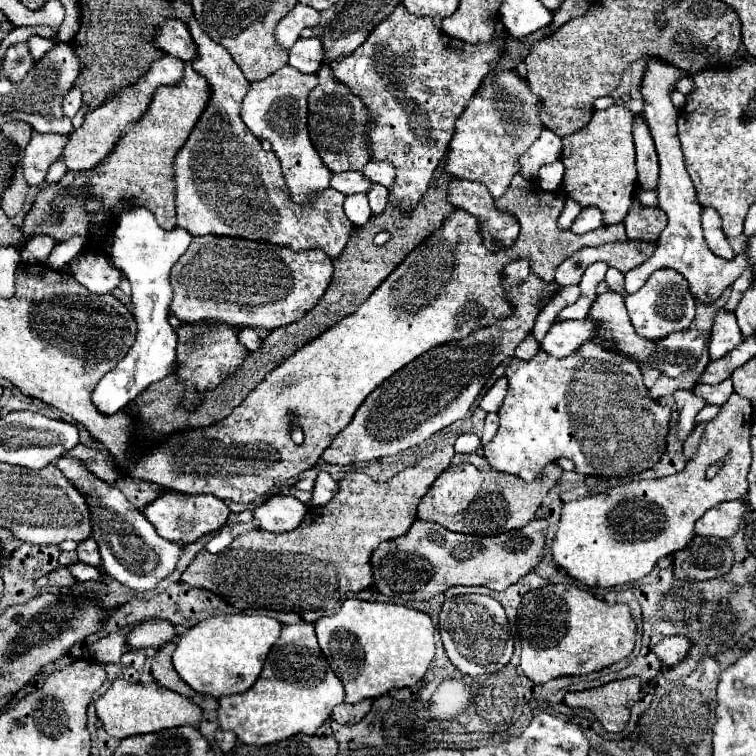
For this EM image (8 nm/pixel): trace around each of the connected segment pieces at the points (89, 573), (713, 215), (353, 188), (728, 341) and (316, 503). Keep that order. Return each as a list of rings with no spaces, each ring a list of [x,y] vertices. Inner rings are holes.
[[[76,563],[76,565],[68,565],[70,573],[78,579],[78,581],[88,581],[88,579],[100,579],[100,569],[92,567],[92,565],[84,565],[84,563]]]
[[[708,207],[702,209],[702,227],[704,227],[706,243],[712,249],[712,253],[716,253],[718,257],[724,257],[724,259],[732,259],[734,251],[722,233],[722,223],[720,223],[716,209],[708,209]]]
[[[344,171],[332,175],[330,187],[344,193],[344,195],[354,195],[354,193],[368,193],[370,189],[370,179],[362,171]]]
[[[718,309],[714,313],[712,323],[712,337],[710,337],[710,361],[724,357],[728,351],[732,351],[742,341],[742,331],[738,327],[734,311],[728,313],[728,309]]]
[[[320,471],[318,477],[316,477],[316,485],[312,489],[312,499],[310,499],[310,505],[312,507],[320,507],[320,505],[326,505],[334,493],[338,491],[338,483],[326,473],[326,471]]]

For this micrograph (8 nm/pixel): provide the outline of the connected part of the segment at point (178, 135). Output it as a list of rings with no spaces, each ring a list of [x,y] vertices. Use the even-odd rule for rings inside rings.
[[[188,63],[184,79],[174,87],[160,87],[154,93],[150,109],[144,113],[136,127],[126,129],[124,137],[118,141],[116,149],[108,155],[106,161],[88,171],[66,171],[58,183],[44,185],[44,189],[40,189],[32,203],[32,209],[24,217],[22,241],[26,243],[34,235],[48,235],[56,243],[62,243],[74,235],[80,235],[86,239],[86,247],[100,253],[110,253],[118,215],[126,207],[146,207],[154,213],[162,229],[176,227],[172,163],[176,153],[186,143],[200,113],[204,111],[208,95],[210,91],[206,79],[198,75]],[[88,199],[98,199],[102,203],[102,209],[98,213],[102,221],[98,225],[86,211]]]

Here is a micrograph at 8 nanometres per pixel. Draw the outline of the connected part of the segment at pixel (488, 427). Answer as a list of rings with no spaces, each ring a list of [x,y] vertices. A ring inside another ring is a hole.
[[[488,413],[486,415],[486,425],[484,425],[484,433],[482,433],[482,443],[490,443],[490,439],[496,435],[498,431],[498,415],[496,413]]]

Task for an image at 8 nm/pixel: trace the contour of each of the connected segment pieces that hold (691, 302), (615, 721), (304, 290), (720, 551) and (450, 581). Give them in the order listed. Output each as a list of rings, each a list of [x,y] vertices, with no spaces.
[[[658,269],[652,277],[648,277],[640,291],[626,295],[624,301],[636,333],[644,339],[662,339],[672,331],[688,329],[696,311],[696,299],[688,289],[688,281],[684,281],[684,277],[680,277],[674,269]]]
[[[640,677],[610,681],[596,689],[566,693],[564,703],[572,709],[588,709],[606,731],[622,731],[628,723],[630,709],[638,701]]]
[[[204,235],[194,237],[192,245],[172,267],[172,287],[174,299],[170,313],[180,321],[220,321],[230,327],[254,327],[254,329],[276,329],[288,325],[288,321],[300,319],[310,311],[316,301],[326,291],[332,279],[332,259],[322,249],[308,249],[304,253],[294,253],[278,245],[268,245],[266,241],[250,241],[238,237]]]
[[[694,537],[692,543],[674,555],[674,577],[706,581],[724,575],[732,567],[732,549],[718,537]]]
[[[416,519],[404,537],[384,541],[372,553],[374,587],[382,595],[394,597],[396,603],[426,601],[452,585],[484,585],[492,591],[504,591],[542,561],[546,527],[546,519],[532,519],[522,529],[480,537],[454,533],[438,523]]]

